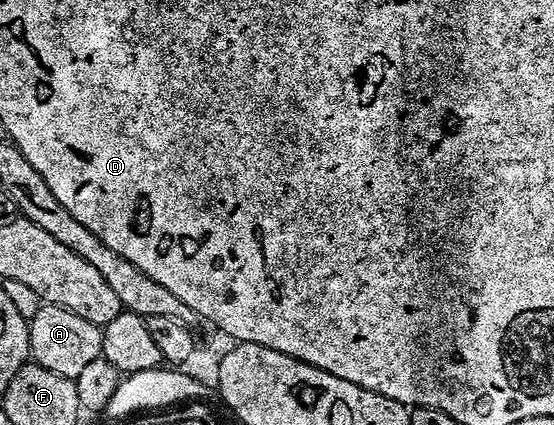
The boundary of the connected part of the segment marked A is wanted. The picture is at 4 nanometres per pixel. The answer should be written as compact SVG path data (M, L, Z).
M41 304L38 315L28 322L28 352L31 360L46 367L46 371L54 371L63 377L75 379L78 371L86 368L86 363L94 363L94 359L101 356L101 347L101 326L57 305Z

